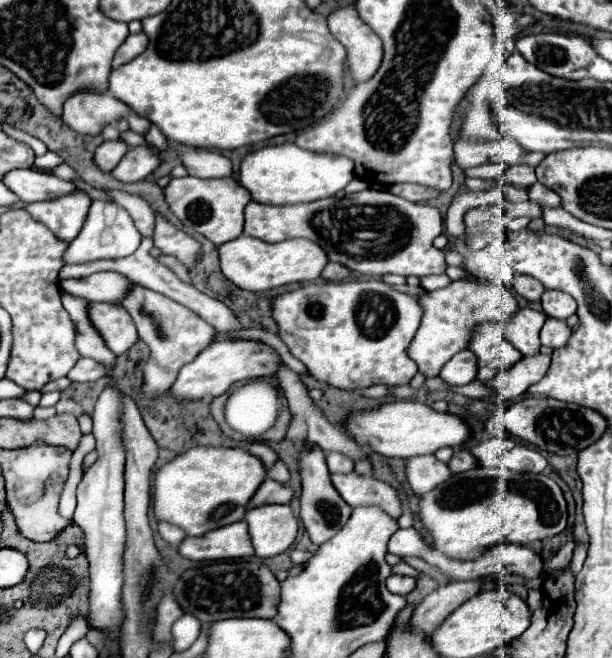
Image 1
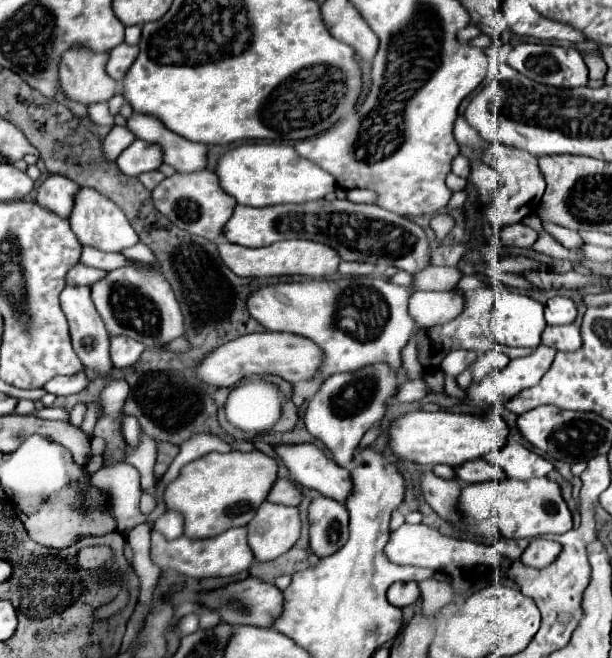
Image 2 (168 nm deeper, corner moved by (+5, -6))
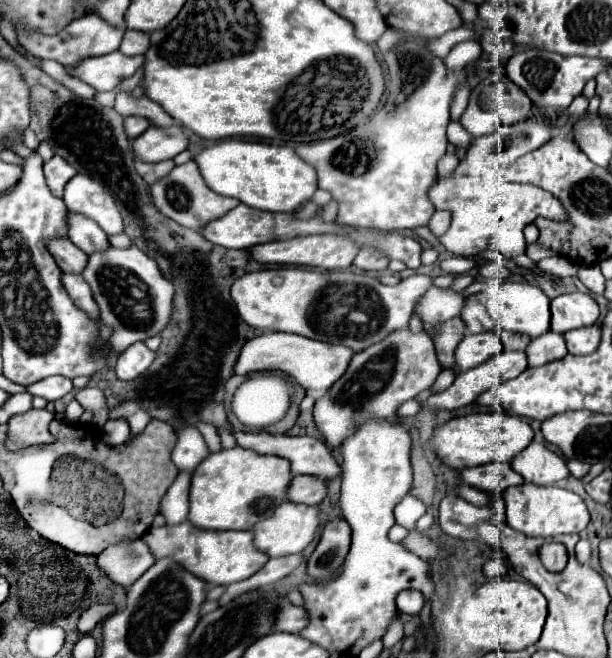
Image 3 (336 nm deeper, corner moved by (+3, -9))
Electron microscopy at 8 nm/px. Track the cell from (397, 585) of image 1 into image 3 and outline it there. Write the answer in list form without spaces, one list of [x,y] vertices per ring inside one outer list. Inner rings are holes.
[[[402,590],[396,596],[396,606],[398,606],[398,612],[402,612],[402,614],[420,614],[424,602],[426,600],[424,600],[422,592],[418,592],[418,590]]]

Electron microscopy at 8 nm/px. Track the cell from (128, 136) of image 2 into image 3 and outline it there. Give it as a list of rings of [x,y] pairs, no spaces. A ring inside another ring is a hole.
[[[132,116],[132,118],[126,118],[126,120],[124,120],[124,130],[126,130],[126,134],[132,136],[132,138],[140,136],[148,126],[150,126],[148,118],[136,118],[136,116]]]

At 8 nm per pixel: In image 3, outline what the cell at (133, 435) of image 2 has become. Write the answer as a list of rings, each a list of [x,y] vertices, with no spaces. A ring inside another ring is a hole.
[[[112,420],[112,422],[106,422],[104,428],[102,428],[102,436],[106,444],[124,444],[128,438],[130,438],[130,426],[126,420]]]

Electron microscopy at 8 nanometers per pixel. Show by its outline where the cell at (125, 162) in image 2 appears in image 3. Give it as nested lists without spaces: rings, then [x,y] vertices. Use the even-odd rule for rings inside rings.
[[[150,126],[134,140],[134,154],[144,162],[170,160],[188,148],[188,132],[182,126]]]

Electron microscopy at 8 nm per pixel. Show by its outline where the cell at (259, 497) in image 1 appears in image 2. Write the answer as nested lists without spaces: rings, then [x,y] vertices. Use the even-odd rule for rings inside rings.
[[[276,479],[274,487],[268,493],[270,503],[280,503],[280,505],[298,505],[302,499],[302,493],[296,489],[296,485],[290,479]]]

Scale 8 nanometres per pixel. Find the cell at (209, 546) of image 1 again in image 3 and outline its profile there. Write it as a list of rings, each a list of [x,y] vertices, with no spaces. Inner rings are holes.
[[[188,520],[176,526],[162,526],[162,528],[150,528],[144,534],[146,544],[150,546],[154,558],[174,558],[178,564],[182,564],[188,572],[196,574],[198,578],[210,582],[210,584],[222,584],[228,586],[232,582],[240,582],[256,574],[266,562],[268,554],[256,550],[252,544],[254,534],[248,532],[222,532],[222,530],[202,530],[192,526]]]

